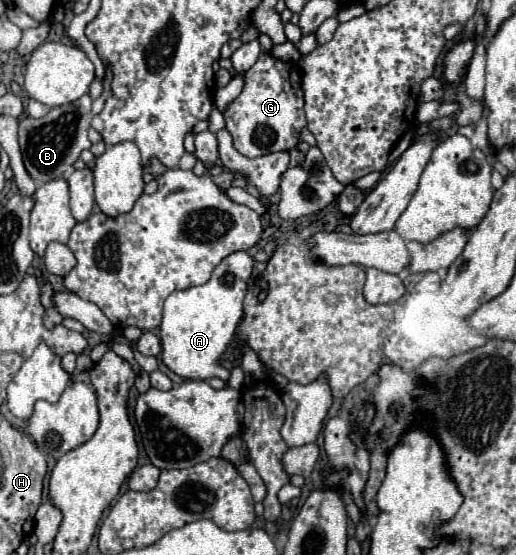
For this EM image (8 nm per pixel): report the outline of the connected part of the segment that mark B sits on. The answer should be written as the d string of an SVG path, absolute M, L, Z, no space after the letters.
M86 94L80 100L72 104L64 104L58 108L52 108L44 118L30 118L26 116L18 124L18 134L20 134L20 148L24 156L24 166L28 168L28 174L38 182L50 182L60 176L64 176L64 170L72 166L80 152L90 148L92 142L88 140L88 130L90 130L90 120L94 118L92 114L92 98Z

